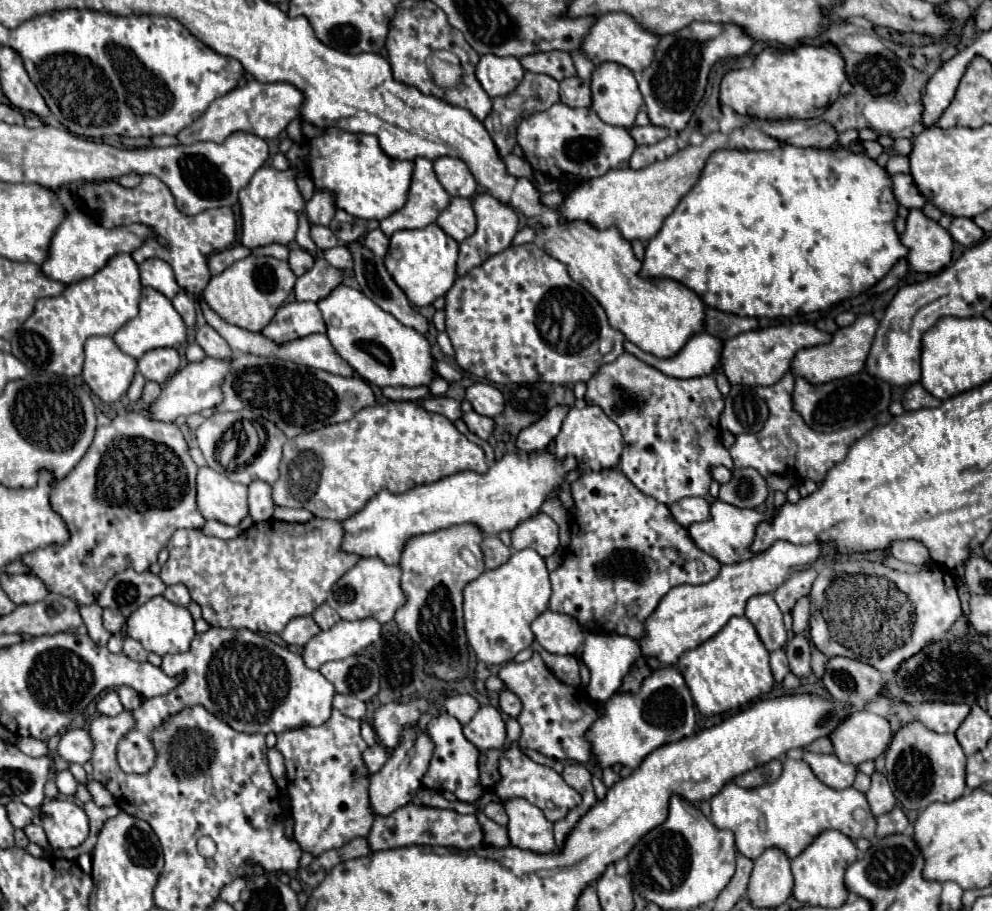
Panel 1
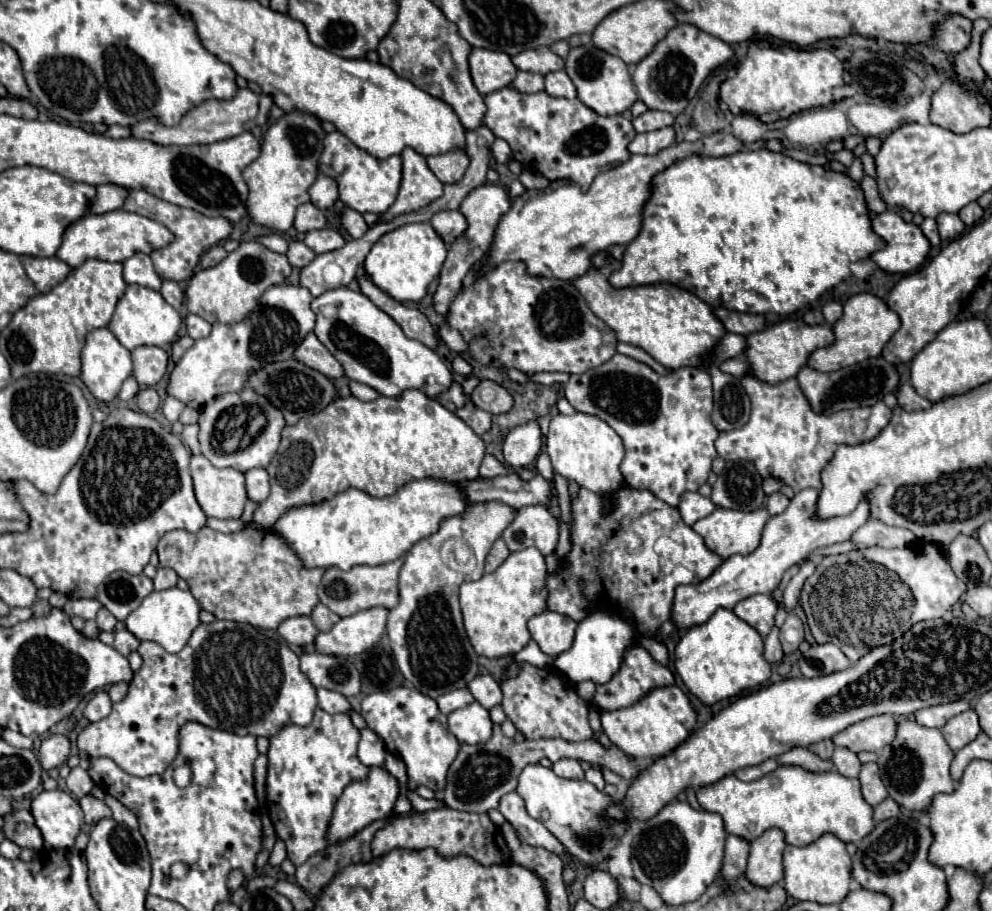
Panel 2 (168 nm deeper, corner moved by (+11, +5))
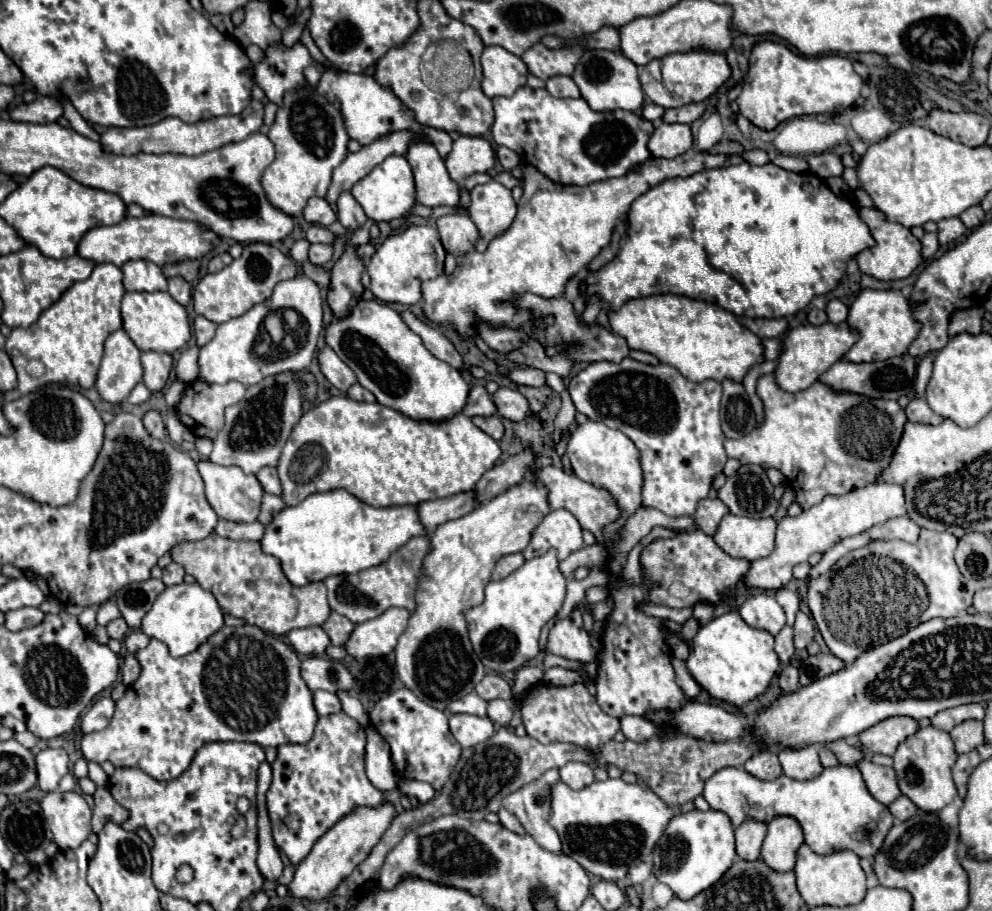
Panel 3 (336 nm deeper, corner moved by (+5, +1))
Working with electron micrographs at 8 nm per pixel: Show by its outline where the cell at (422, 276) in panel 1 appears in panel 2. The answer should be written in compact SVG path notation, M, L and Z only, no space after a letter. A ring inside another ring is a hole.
M422 222L422 224L406 224L384 234L368 252L364 270L370 276L370 280L394 300L416 302L426 296L428 286L440 274L444 260L446 260L446 246L442 238L428 222Z

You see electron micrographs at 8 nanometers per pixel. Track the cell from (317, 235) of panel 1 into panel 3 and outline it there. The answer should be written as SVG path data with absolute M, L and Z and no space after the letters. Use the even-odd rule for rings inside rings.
M312 198L308 200L308 206L304 208L304 220L310 224L330 226L336 220L336 214L332 212L330 204L324 198Z

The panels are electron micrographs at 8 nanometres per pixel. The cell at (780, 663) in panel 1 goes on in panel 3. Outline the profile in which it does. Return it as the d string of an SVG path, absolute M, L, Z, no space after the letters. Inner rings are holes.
M784 626L778 636L776 636L776 654L782 662L782 666L786 666L794 654L794 644L792 644L792 628Z

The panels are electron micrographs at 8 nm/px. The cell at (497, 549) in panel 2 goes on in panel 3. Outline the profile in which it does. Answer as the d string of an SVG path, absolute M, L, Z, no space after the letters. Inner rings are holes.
M520 552L516 554L508 554L508 556L502 556L492 572L492 578L494 580L502 580L504 576L512 574L516 568L520 568L520 564L524 564L524 556Z

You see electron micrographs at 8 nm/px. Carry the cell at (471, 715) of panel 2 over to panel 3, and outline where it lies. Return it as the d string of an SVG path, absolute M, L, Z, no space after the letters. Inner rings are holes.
M452 714L450 730L462 748L470 748L482 744L484 740L494 736L494 724L488 716L472 716L472 714Z

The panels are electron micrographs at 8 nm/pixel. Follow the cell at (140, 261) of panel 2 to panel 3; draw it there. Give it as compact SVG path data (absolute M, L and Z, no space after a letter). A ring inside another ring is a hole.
M130 260L122 266L124 288L128 292L160 292L166 290L162 268L148 260Z

